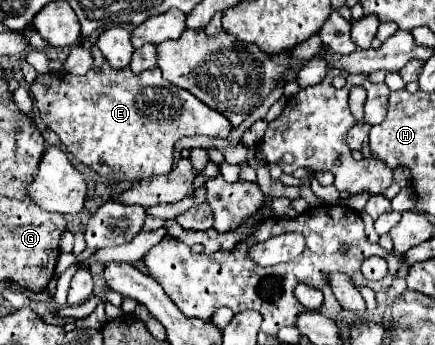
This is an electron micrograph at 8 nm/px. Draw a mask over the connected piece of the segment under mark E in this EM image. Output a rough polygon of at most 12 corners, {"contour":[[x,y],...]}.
{"contour":[[160,68],[38,74],[40,118],[102,178],[172,170],[228,118]]}

